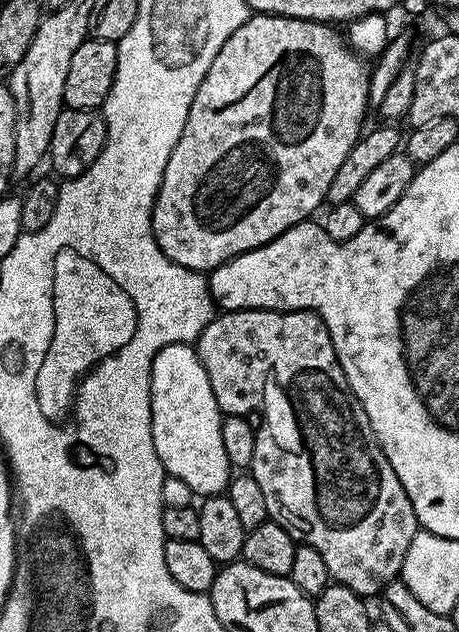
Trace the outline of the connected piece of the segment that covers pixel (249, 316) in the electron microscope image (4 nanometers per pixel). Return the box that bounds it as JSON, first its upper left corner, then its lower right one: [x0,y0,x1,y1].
[196,311,419,597]

